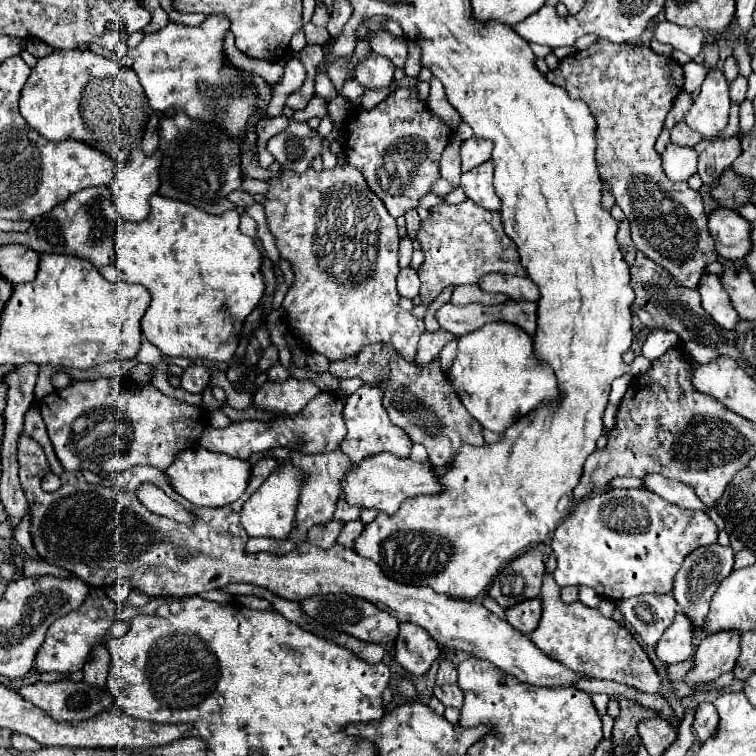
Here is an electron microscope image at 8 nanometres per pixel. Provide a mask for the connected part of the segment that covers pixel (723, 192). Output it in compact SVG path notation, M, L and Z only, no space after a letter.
M727 168L721 176L717 186L711 190L713 202L717 202L723 208L729 210L739 210L741 206L749 204L753 196L753 180L741 178L733 168Z

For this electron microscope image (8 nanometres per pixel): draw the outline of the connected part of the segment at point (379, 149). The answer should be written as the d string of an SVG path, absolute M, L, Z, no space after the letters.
M397 88L389 98L379 102L373 110L355 110L347 118L347 130L349 140L345 146L345 154L349 158L351 166L357 166L369 188L383 200L389 214L393 218L399 218L409 208L417 208L417 202L421 196L425 196L431 188L431 184L439 178L439 158L453 134L451 126L441 120L437 114L433 114L427 106L427 102L419 100L417 88Z

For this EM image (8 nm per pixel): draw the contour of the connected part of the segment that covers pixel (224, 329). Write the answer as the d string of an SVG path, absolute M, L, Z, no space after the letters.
M157 194L149 198L149 204L149 216L143 222L121 220L115 238L115 264L119 266L121 280L141 284L151 292L151 304L141 320L147 340L167 356L229 362L239 346L245 318L255 310L267 288L261 272L261 252L257 250L253 238L239 232L239 214L235 210L211 216L187 202Z

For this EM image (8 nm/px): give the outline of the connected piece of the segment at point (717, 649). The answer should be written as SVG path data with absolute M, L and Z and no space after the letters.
M721 630L721 634L711 634L709 638L703 638L695 650L695 658L693 658L693 670L687 674L685 682L695 688L701 682L711 682L715 678L719 678L725 672L731 672L737 660L737 654L741 650L741 634L733 634L733 630Z

